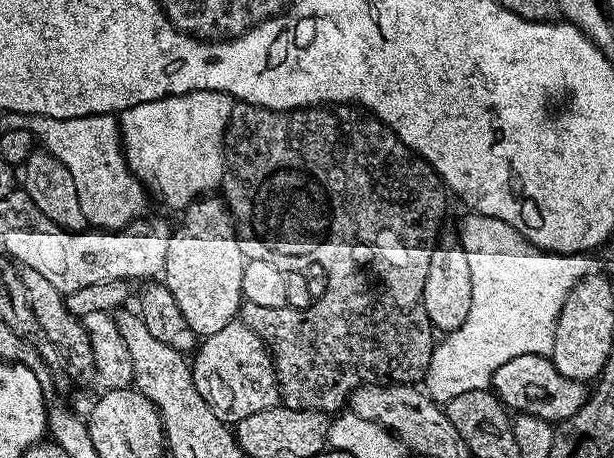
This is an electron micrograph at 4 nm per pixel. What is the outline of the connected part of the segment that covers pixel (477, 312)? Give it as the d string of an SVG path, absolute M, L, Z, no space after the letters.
M468 214L463 223L461 242L469 257L469 273L473 281L469 317L455 331L435 343L435 352L428 365L425 387L432 399L440 405L447 404L453 397L470 391L486 391L501 365L513 361L522 354L550 353L555 340L555 330L565 297L579 282L592 274L593 267L586 254L557 255L554 251L540 251L517 229L505 221L488 215Z

